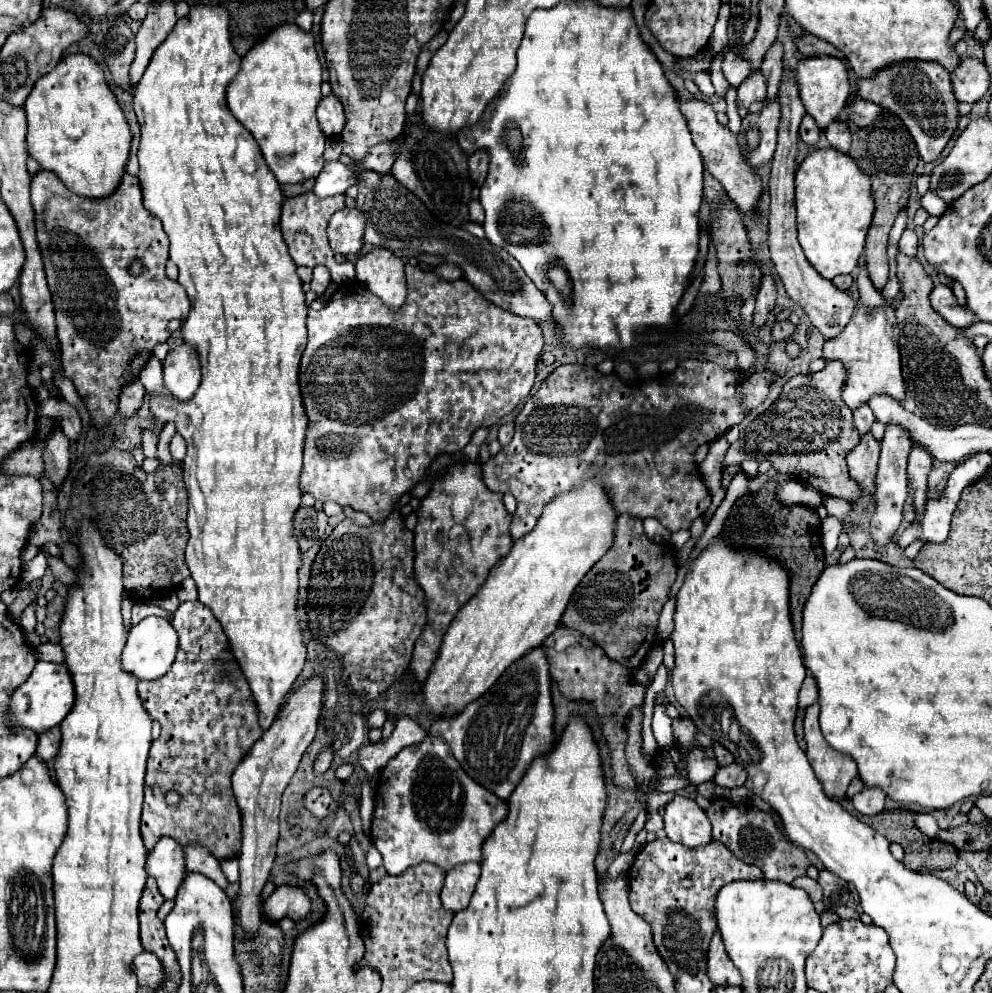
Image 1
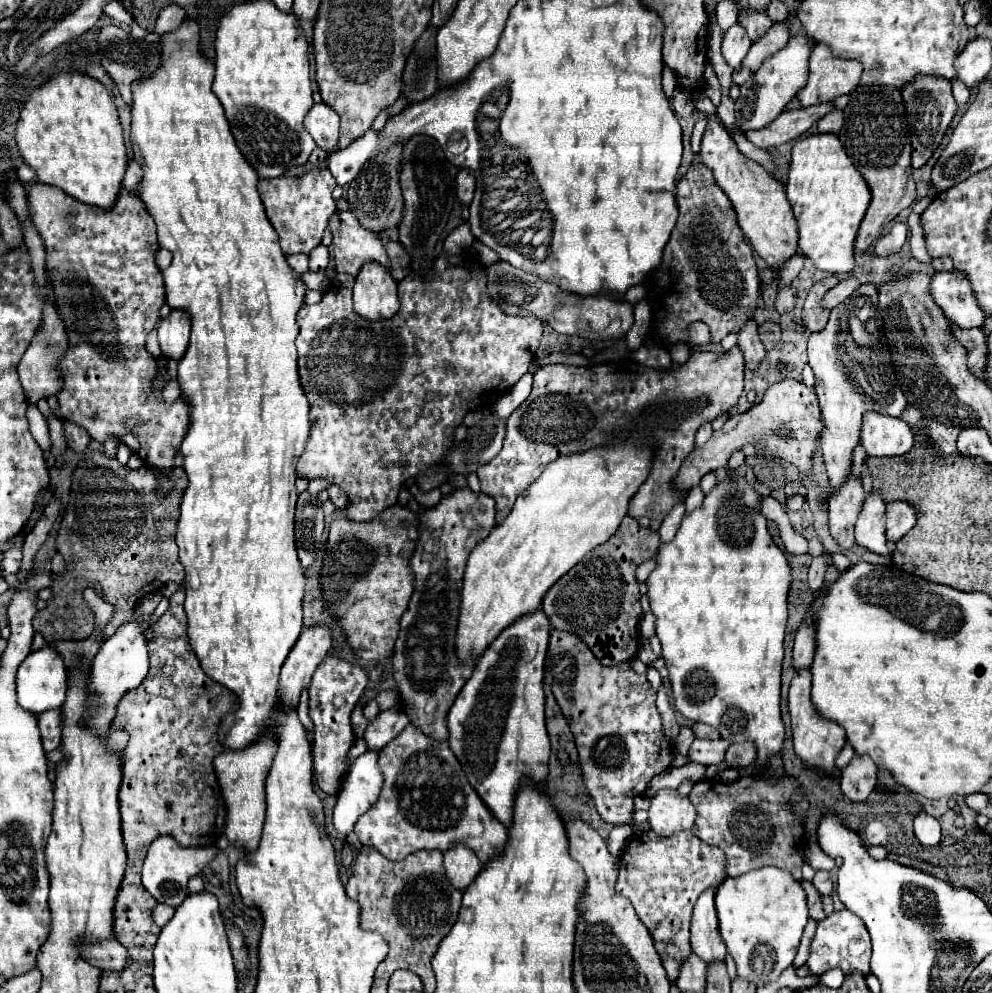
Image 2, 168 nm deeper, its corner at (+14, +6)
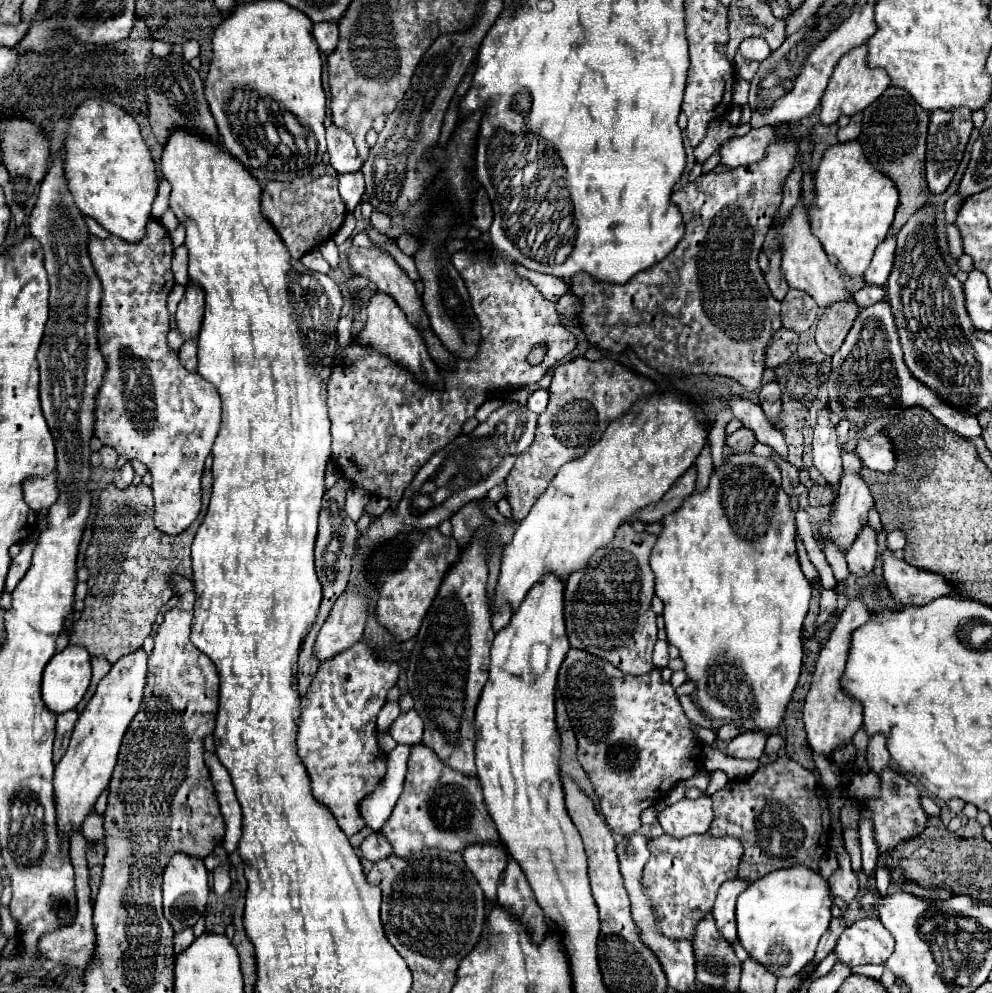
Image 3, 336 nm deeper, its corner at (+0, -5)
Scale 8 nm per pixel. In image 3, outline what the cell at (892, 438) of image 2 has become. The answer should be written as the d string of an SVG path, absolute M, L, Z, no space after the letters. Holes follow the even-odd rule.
M884 434L862 438L856 446L856 454L864 464L864 468L870 468L876 472L892 472L892 466L896 466L890 438L886 438Z

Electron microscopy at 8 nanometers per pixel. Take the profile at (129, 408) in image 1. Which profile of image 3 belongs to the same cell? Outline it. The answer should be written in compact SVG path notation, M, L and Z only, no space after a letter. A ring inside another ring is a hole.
M126 462L122 468L116 470L114 484L116 484L116 488L128 488L130 482L132 482L132 478L134 478L134 470L132 470L132 466Z

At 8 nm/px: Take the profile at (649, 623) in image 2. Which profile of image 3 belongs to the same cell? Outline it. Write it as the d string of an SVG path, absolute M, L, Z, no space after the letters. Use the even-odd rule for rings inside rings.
M658 640L654 646L654 666L656 668L666 668L668 666L668 642Z

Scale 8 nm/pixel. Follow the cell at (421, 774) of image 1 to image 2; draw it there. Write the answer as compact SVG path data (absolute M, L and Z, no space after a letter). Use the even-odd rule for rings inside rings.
M410 723L394 741L390 741L390 745L378 753L378 767L384 775L378 801L354 825L354 833L364 847L380 851L390 861L402 861L418 849L446 851L454 845L466 845L482 863L486 863L486 857L490 857L490 853L494 853L502 841L506 841L506 827L494 817L478 793L474 793L474 787L466 781L466 775L462 773L462 767L458 765L458 759L450 747L424 735L416 725Z

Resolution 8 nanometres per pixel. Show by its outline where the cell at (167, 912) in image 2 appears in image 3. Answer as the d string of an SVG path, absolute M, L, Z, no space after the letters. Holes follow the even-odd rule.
M186 928L182 934L178 932L174 936L174 952L175 954L182 954L190 944L194 942L194 932L192 932L192 928Z

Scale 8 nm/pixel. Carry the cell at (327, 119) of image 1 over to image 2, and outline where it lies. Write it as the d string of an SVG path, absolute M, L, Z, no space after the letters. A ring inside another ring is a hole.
M314 103L306 113L304 127L312 133L312 139L316 141L318 147L326 149L328 153L336 151L340 121L338 121L338 113L330 105Z

